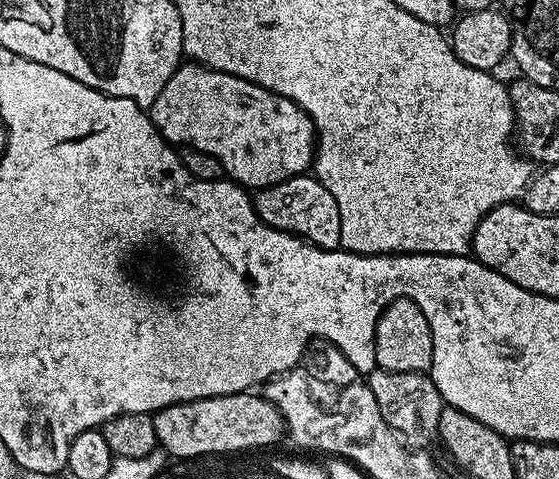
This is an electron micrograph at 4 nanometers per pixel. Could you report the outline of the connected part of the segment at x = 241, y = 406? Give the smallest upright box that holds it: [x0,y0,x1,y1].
[152,392,286,460]

